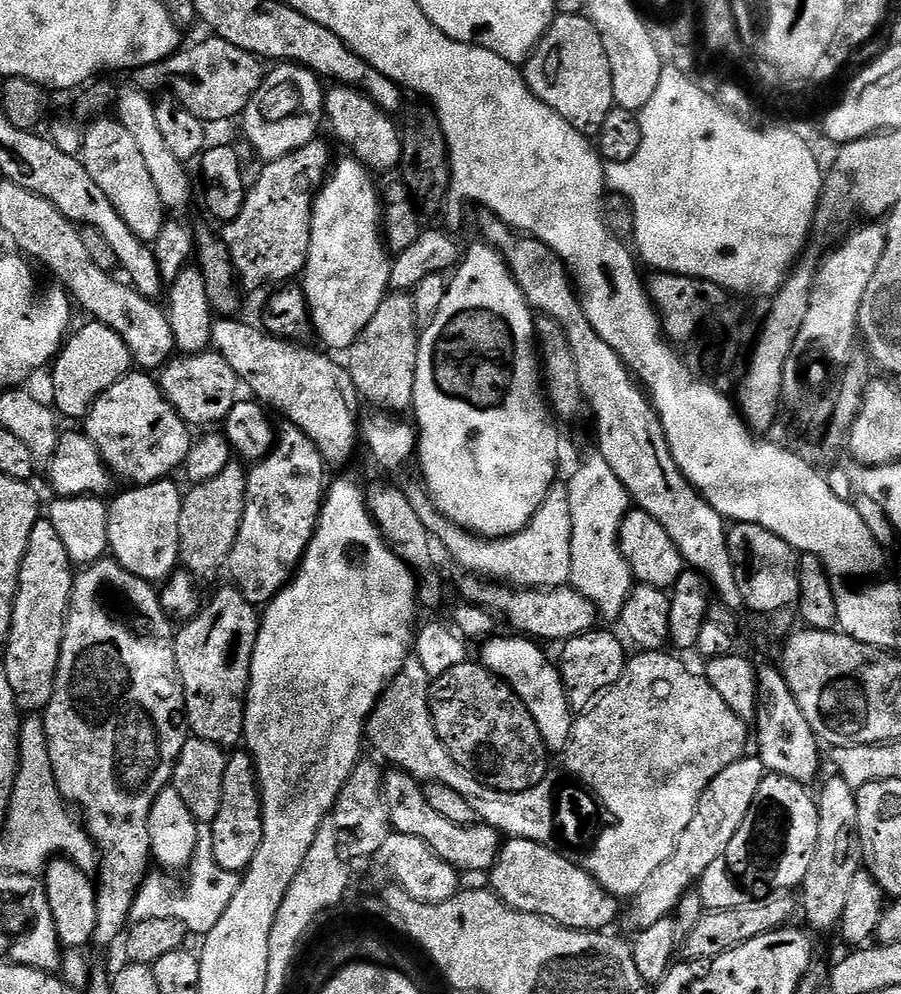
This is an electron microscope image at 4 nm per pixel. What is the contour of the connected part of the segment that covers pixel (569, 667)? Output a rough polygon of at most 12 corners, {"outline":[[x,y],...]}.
{"outline":[[612,632],[563,641],[558,659],[576,714],[616,685],[630,659]]}

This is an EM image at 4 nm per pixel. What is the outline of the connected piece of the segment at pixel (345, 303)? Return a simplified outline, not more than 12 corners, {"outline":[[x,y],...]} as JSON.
{"outline":[[337,159],[312,206],[311,327],[347,350],[389,295],[382,196]]}

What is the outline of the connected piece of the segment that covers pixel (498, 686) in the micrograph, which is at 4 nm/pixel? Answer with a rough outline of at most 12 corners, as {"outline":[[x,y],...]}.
{"outline":[[483,663],[435,677],[440,741],[503,792],[549,779],[538,722]]}

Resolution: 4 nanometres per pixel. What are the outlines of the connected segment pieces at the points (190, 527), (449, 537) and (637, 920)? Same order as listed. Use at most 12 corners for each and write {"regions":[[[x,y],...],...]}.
{"regions":[[[233,462],[184,492],[180,558],[197,581],[229,567],[248,505]],[[567,483],[534,518],[489,538],[428,498],[426,530],[477,577],[518,588],[570,581]],[[759,755],[706,786],[674,854],[631,897],[633,933],[669,919],[721,860],[765,775]]]}

